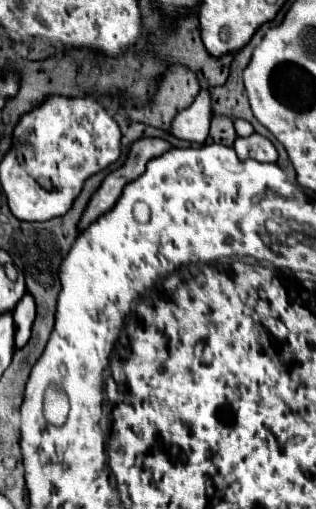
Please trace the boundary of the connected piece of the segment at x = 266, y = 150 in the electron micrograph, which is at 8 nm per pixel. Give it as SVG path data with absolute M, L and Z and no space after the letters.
M256 132L249 137L237 137L233 147L242 160L254 158L258 162L276 162L278 158L274 144Z

